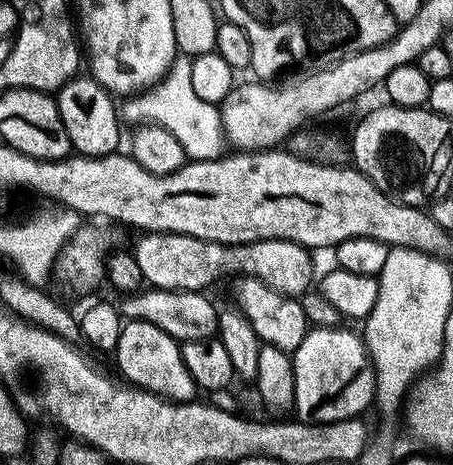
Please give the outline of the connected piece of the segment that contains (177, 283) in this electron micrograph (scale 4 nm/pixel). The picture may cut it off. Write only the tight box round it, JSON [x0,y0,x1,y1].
[133,232,315,296]

